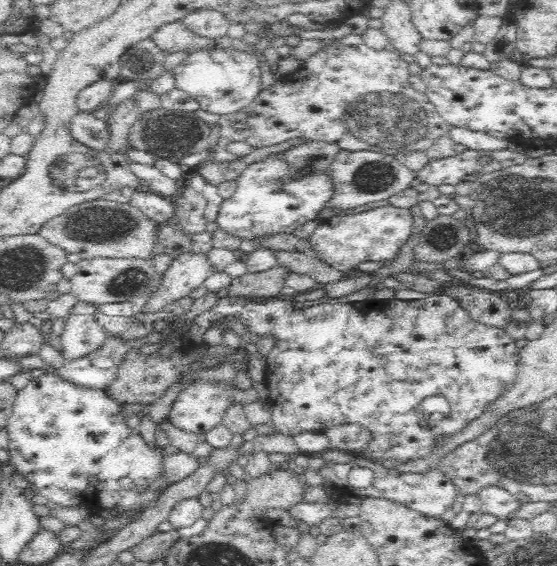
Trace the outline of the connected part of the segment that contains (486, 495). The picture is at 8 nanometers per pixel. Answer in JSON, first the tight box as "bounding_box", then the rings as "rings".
{"bounding_box":[476,486,520,520],"rings":[[[485,486],[476,494],[480,500],[479,513],[494,514],[499,520],[509,520],[511,512],[520,506],[520,502],[501,486]]]}

